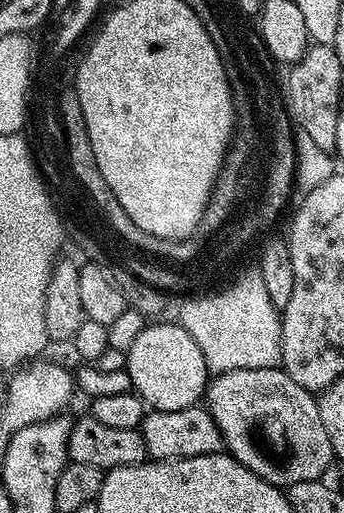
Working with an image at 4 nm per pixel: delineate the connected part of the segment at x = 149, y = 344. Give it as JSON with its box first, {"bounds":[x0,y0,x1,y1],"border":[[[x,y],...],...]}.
{"bounds":[127,323,211,411],"border":[[[179,323],[146,324],[127,350],[127,372],[133,389],[150,410],[183,411],[204,398],[211,370],[199,351],[199,343]]]}

